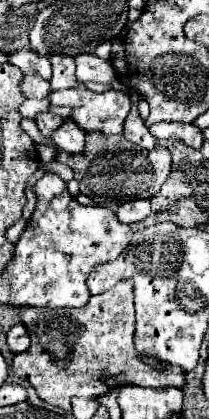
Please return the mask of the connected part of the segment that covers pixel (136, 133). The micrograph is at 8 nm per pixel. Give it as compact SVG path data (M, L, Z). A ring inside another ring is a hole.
M131 91L131 113L129 117L125 119L125 125L123 125L123 133L125 133L125 139L129 139L131 143L151 151L155 145L157 145L157 139L149 133L149 129L145 127L143 119L139 117L139 111L137 111L137 103L141 101L143 97L137 95L135 91Z

